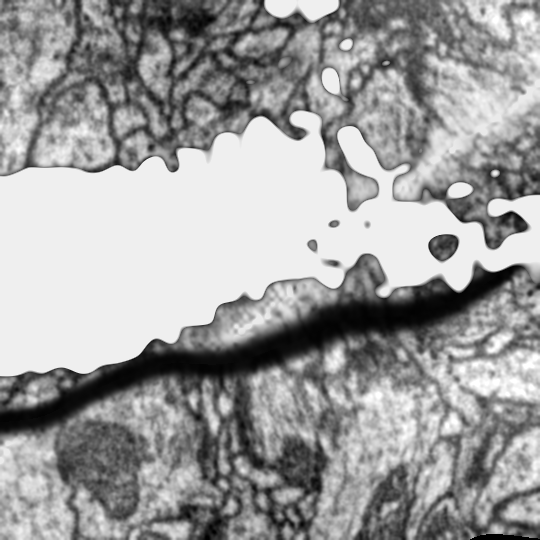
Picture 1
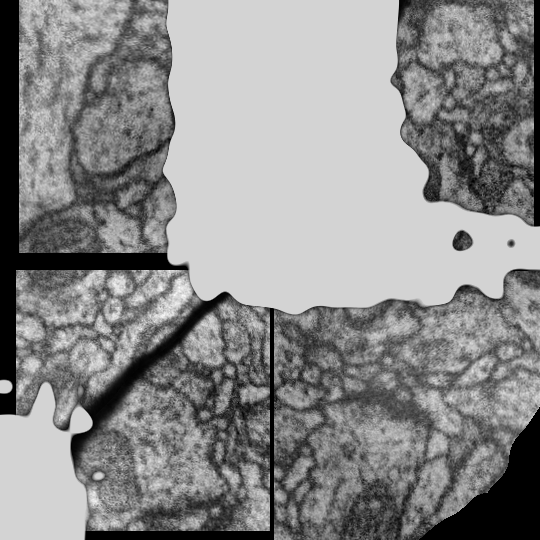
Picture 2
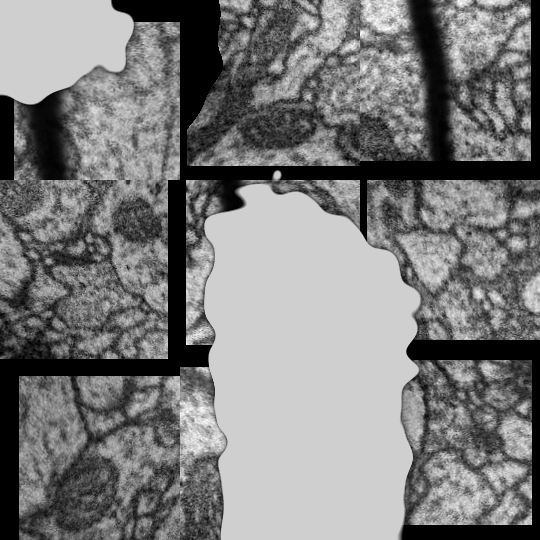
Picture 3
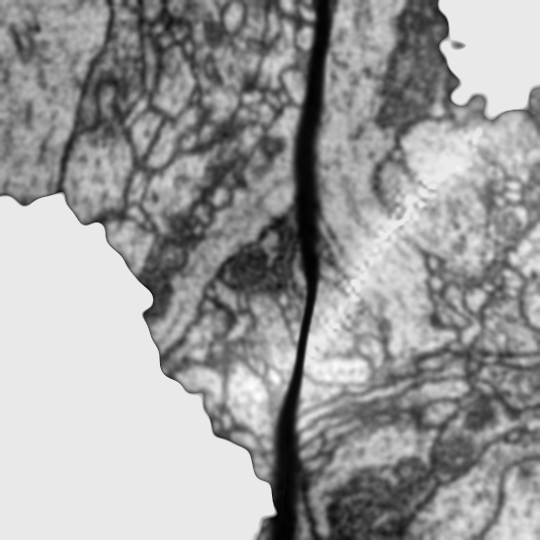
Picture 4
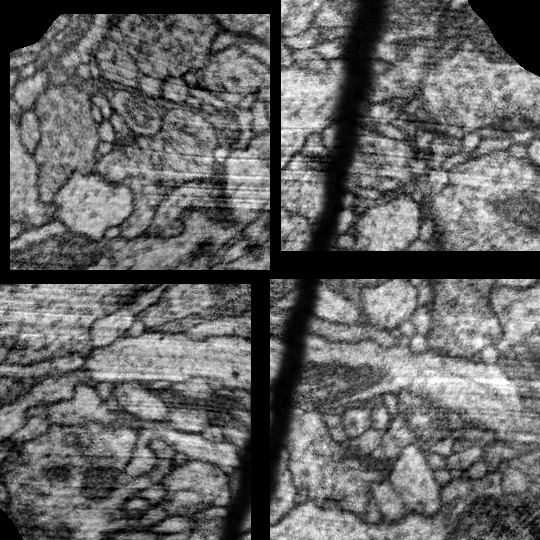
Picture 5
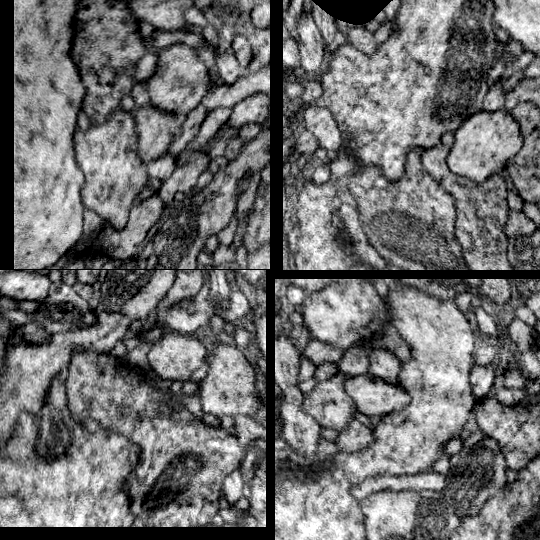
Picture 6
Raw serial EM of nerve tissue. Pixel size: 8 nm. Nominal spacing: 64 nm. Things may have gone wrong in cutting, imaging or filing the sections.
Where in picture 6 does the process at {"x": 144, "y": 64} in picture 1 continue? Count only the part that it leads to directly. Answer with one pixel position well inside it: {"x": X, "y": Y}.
{"x": 181, "y": 86}

